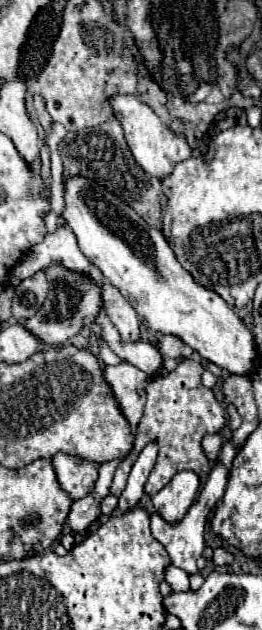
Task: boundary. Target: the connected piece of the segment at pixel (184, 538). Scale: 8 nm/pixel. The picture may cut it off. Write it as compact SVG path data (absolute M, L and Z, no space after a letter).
M217 462L207 478L207 484L203 486L197 502L191 506L191 510L187 512L187 516L179 522L179 524L167 524L159 514L151 514L151 532L153 536L165 546L165 550L169 552L169 558L175 566L183 568L187 574L197 574L197 558L201 556L205 544L203 544L203 532L205 532L205 520L207 514L211 512L211 508L221 500L223 492L225 492L225 484L227 484L227 468L223 462Z

